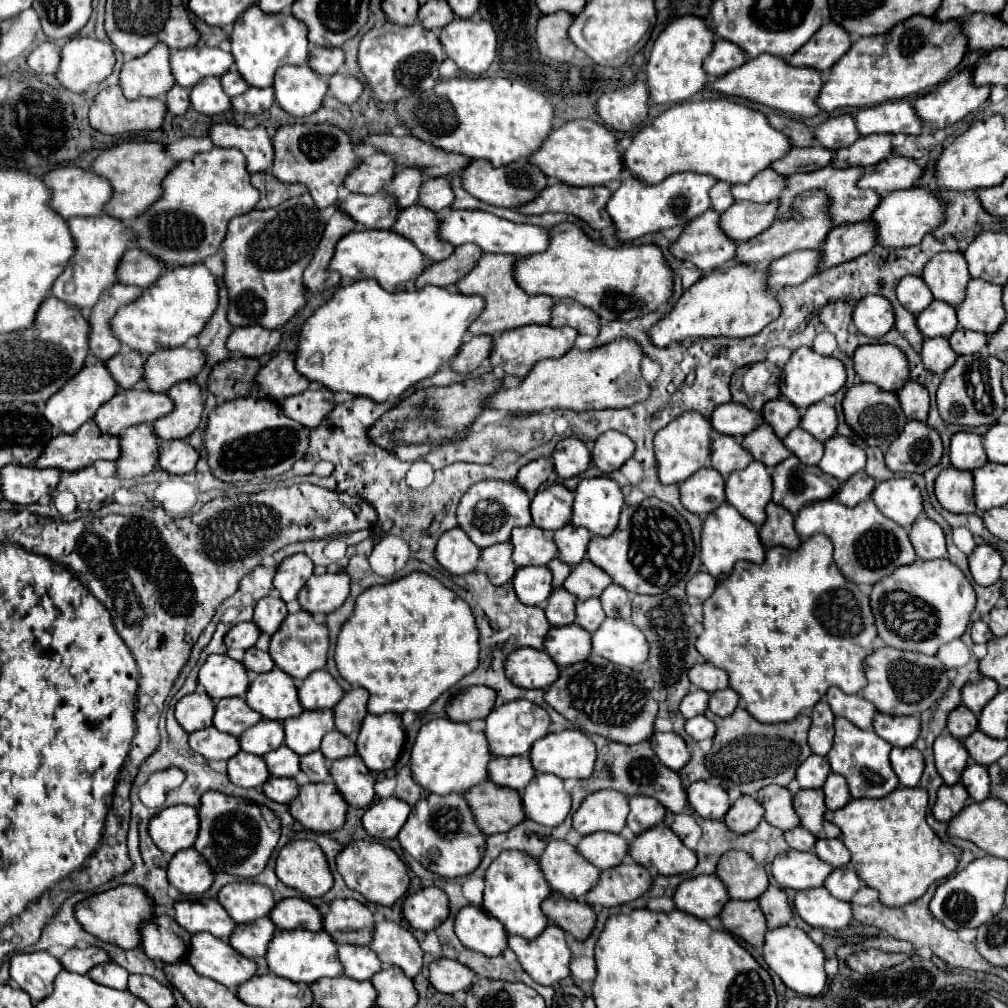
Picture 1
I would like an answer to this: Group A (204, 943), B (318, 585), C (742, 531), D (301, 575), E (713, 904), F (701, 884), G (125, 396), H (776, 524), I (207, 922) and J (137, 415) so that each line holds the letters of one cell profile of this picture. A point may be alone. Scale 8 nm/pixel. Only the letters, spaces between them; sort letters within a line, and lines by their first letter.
A
B
C
D
E F
G J
H
I

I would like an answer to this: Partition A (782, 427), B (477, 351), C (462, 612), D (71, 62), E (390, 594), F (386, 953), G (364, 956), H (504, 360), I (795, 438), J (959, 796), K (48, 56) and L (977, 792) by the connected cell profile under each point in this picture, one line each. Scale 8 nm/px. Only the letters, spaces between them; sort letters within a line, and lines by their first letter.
A
B
C E
D
F
G
H
I
J
K
L

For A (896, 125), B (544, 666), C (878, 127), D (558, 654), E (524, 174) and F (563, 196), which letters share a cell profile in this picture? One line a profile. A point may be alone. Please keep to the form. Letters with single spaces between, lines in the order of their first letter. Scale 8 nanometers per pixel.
A C
B
D
E
F

